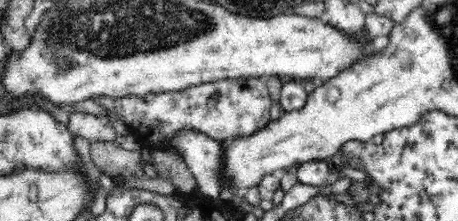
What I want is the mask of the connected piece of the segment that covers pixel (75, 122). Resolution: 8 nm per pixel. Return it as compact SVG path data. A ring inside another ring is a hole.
M72 112L67 128L86 141L113 141L117 133L110 120L86 112Z

